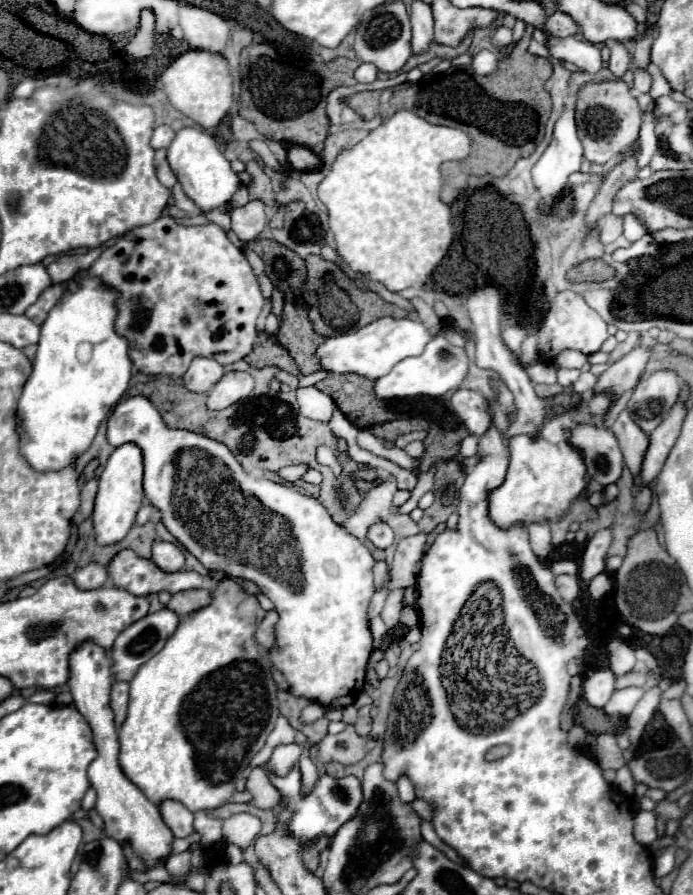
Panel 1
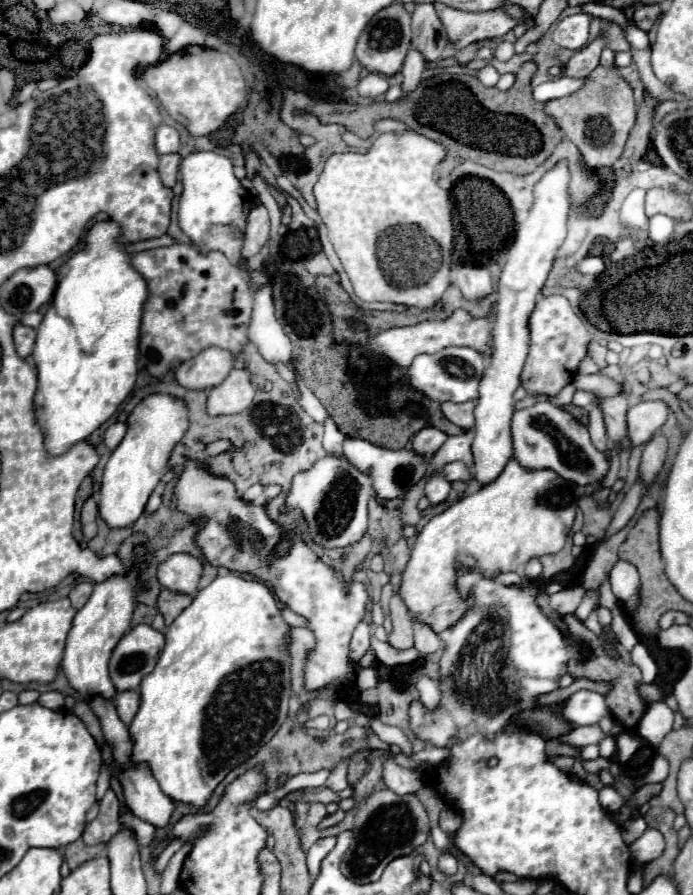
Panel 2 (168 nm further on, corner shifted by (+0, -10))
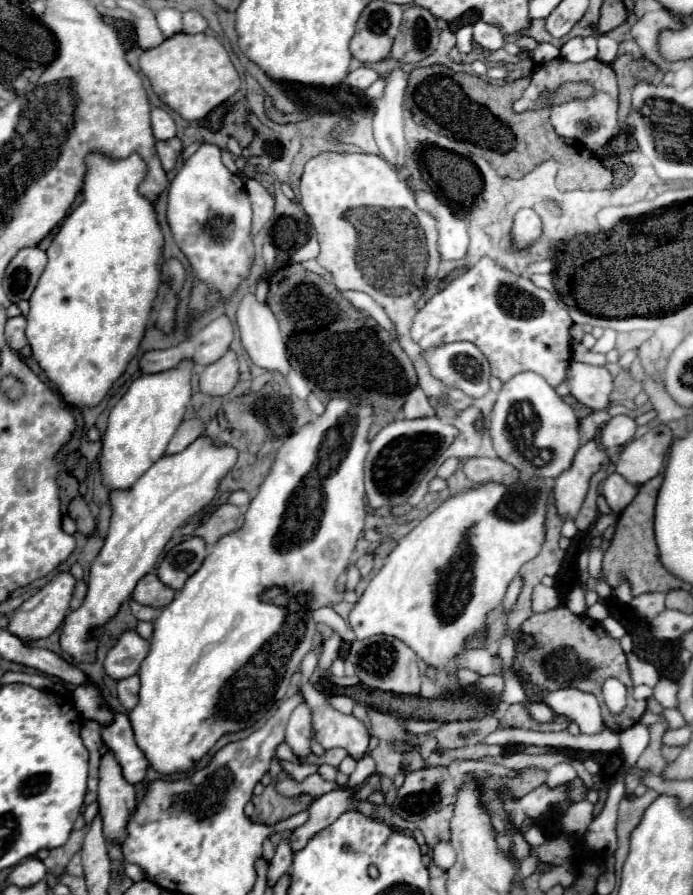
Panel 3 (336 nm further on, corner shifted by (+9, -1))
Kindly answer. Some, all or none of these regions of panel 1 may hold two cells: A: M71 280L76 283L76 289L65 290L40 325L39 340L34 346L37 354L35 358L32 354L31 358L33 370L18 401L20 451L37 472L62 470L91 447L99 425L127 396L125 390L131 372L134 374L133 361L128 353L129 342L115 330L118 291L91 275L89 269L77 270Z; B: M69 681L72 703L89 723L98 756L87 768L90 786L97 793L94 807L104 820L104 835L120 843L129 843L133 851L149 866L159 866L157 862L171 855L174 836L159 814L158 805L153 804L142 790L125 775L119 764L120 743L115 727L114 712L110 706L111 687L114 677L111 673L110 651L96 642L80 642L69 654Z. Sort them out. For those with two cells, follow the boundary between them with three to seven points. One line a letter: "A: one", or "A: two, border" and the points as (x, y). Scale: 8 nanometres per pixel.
A: one
B: one

